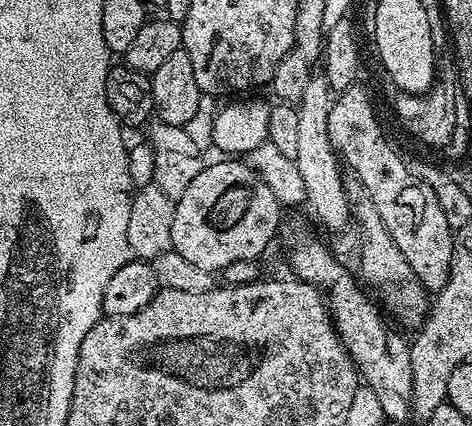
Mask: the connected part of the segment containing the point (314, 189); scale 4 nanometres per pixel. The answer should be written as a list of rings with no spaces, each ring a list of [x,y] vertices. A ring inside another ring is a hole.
[[[311,73],[308,88],[304,88],[304,96],[296,104],[300,121],[298,151],[293,160],[300,168],[300,176],[304,179],[305,205],[314,209],[315,216],[328,229],[342,230],[347,223],[351,223],[352,207],[350,197],[346,194],[347,183],[342,182],[343,167],[328,140],[326,125],[328,124],[328,112],[333,103],[334,98],[325,73]]]

